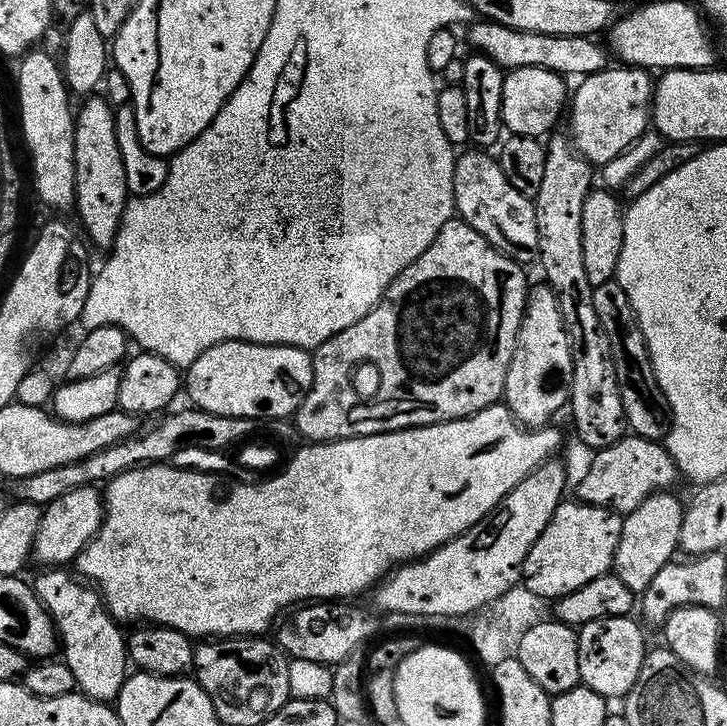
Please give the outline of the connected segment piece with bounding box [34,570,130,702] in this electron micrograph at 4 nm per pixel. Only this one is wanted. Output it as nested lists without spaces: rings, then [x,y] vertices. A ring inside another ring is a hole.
[[[44,570],[34,580],[36,597],[43,602],[53,618],[60,616],[100,616],[97,620],[80,620],[73,628],[63,629],[62,659],[74,674],[76,688],[92,700],[112,702],[117,699],[130,672],[128,645],[125,633],[120,633],[121,625],[105,614],[102,597],[95,587],[77,578],[68,570]]]

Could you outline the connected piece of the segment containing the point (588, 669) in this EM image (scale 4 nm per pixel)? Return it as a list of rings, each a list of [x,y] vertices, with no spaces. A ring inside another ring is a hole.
[[[631,615],[594,618],[578,628],[576,641],[580,683],[583,687],[594,690],[594,694],[612,702],[627,696],[634,682],[638,682],[638,670],[642,670],[646,655],[643,632],[645,629],[639,619],[632,619]]]

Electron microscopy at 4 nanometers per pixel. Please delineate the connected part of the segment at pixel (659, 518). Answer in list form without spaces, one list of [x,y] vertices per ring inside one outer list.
[[[671,491],[656,492],[623,517],[622,534],[615,550],[612,570],[634,594],[641,594],[658,570],[671,561],[679,549],[684,504],[674,495]]]

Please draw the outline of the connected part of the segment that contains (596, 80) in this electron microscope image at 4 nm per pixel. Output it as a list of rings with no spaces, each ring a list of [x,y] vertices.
[[[609,66],[577,83],[580,85],[576,93],[570,96],[567,131],[572,147],[589,164],[599,166],[610,162],[610,158],[618,158],[649,127],[654,80],[648,76],[651,75],[643,68]]]

